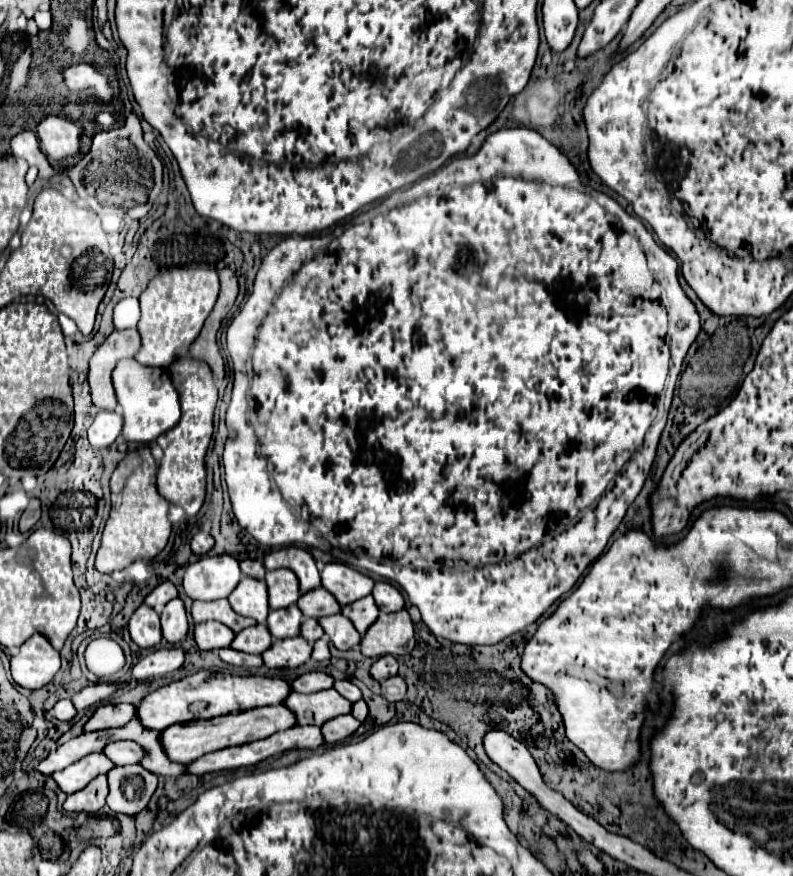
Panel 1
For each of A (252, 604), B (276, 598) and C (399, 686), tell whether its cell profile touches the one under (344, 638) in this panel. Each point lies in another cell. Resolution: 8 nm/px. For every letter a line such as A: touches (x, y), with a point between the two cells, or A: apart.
A: apart
B: apart
C: apart

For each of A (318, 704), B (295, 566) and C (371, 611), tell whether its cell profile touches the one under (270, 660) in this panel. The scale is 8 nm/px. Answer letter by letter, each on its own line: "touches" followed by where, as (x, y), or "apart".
A: apart
B: apart
C: apart

